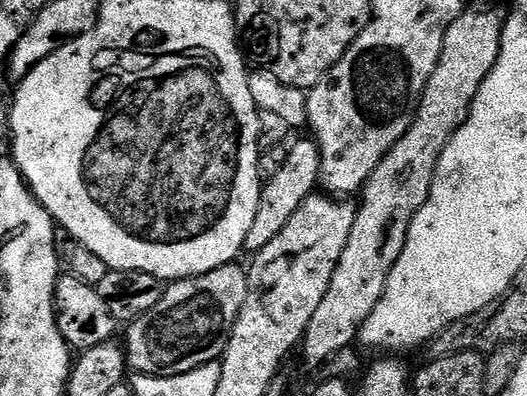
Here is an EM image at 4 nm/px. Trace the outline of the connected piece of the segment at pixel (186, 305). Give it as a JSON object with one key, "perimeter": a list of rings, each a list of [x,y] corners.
{"perimeter":[[[232,262],[211,273],[170,282],[159,305],[128,324],[123,338],[128,366],[137,375],[175,377],[218,362],[249,292],[246,268],[237,266]]]}

